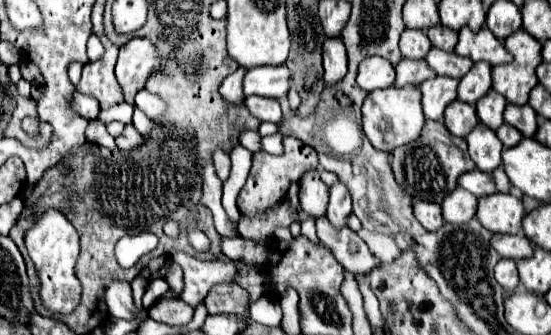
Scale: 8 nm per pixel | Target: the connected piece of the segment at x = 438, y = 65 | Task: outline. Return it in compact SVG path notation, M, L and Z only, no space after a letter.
M431 48L425 60L439 76L451 76L451 78L463 78L463 74L467 74L469 68L473 66L473 60L463 58L455 52L445 52L441 48Z

